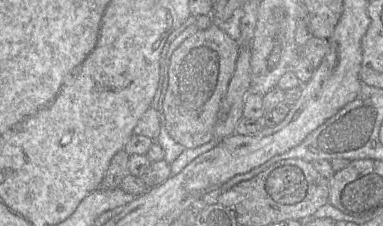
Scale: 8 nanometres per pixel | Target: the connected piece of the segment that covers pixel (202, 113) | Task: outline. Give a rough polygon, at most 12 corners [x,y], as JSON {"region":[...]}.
{"region":[[213,22],[172,54],[163,113],[185,148],[214,139],[240,47]]}

